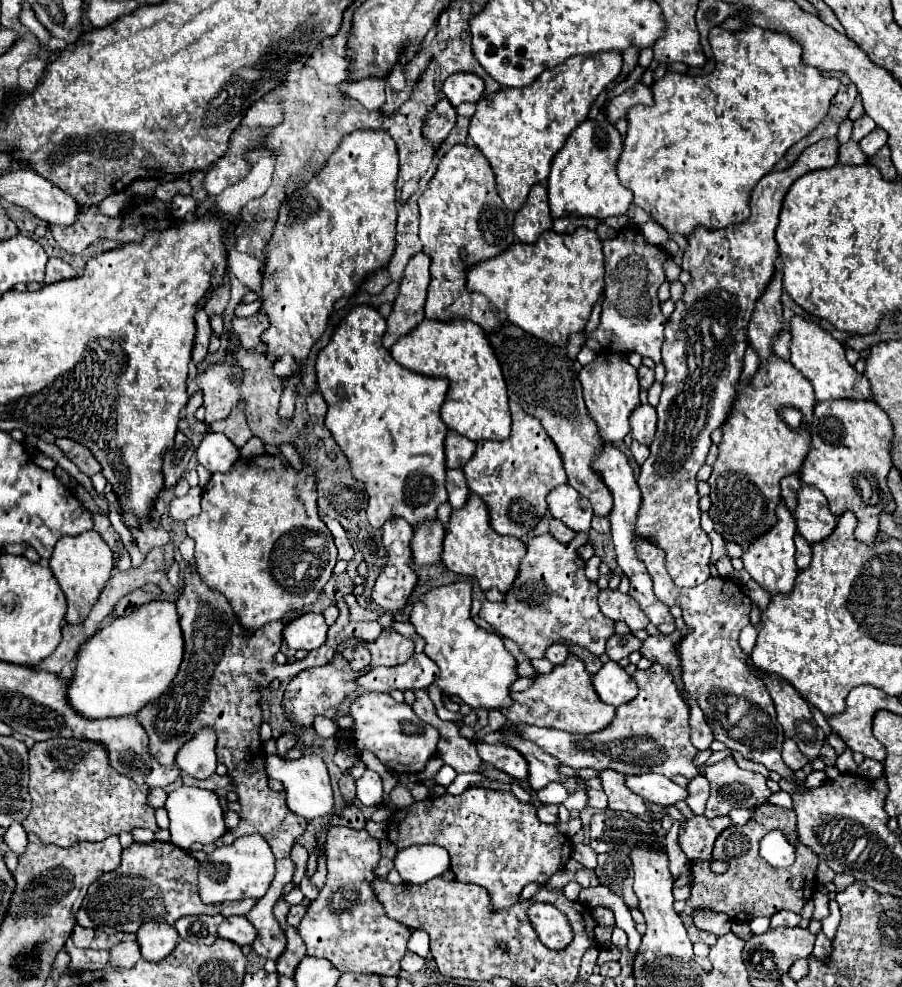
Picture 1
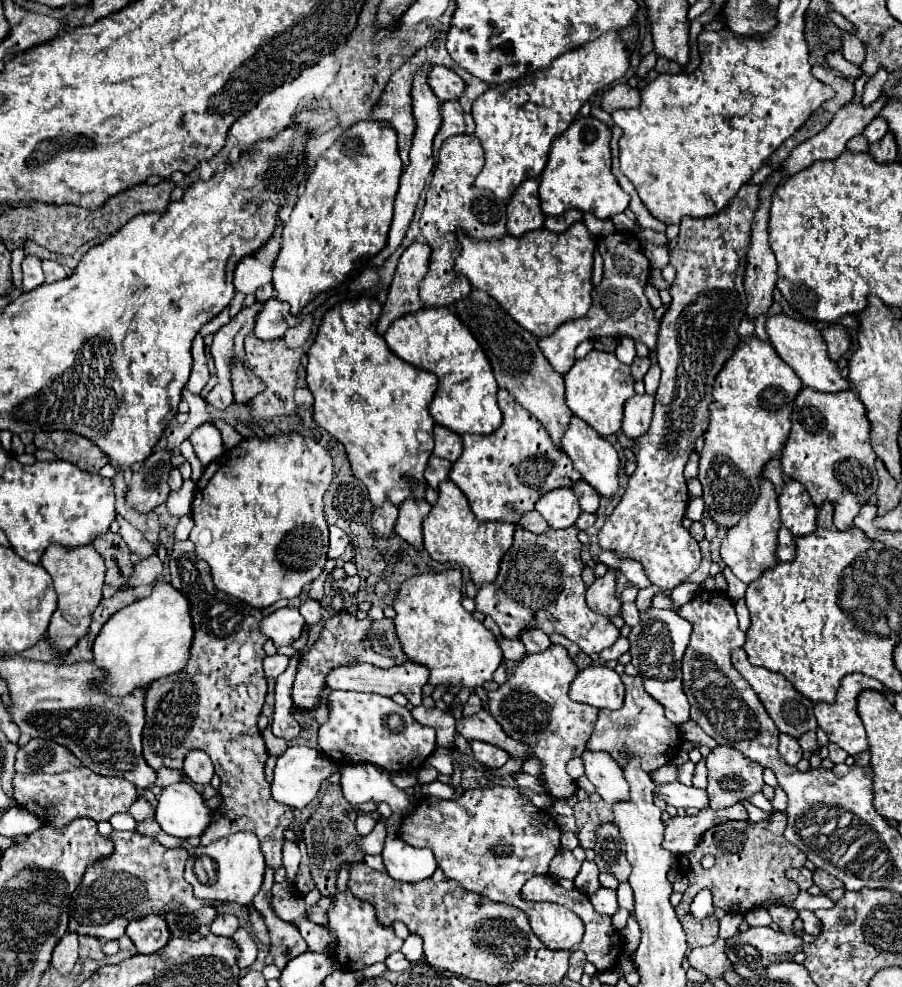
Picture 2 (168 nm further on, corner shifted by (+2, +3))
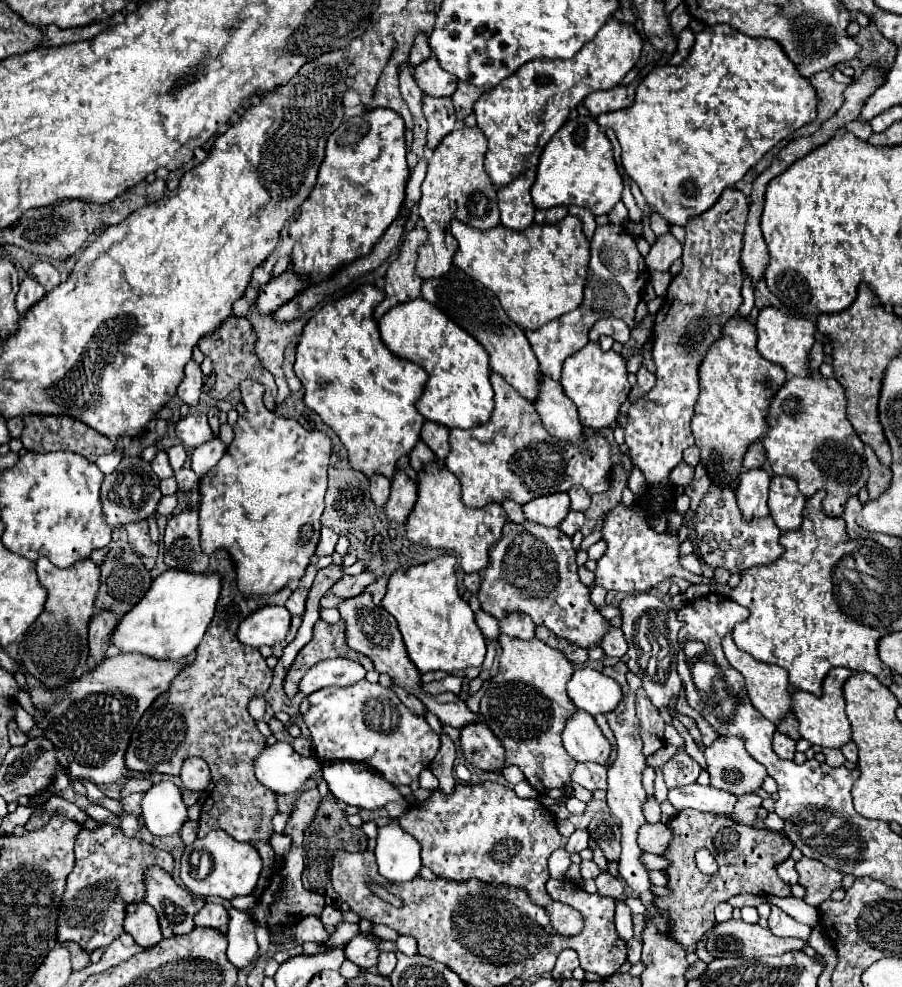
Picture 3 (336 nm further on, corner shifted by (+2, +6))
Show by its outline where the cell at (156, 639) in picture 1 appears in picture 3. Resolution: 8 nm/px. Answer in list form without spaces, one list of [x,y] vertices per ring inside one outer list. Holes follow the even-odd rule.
[[[166,570],[160,574],[146,596],[118,622],[112,642],[122,652],[140,652],[148,656],[186,658],[198,648],[208,624],[216,612],[222,574],[190,574],[184,570]]]

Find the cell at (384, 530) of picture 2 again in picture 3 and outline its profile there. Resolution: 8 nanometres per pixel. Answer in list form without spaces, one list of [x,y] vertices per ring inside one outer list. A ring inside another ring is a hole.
[[[374,474],[374,478],[370,478],[370,494],[376,506],[384,506],[390,496],[390,480],[382,474]]]

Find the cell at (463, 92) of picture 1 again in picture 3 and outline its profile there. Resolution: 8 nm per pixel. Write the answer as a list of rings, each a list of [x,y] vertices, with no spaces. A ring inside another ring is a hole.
[[[430,56],[428,60],[424,60],[422,64],[418,64],[414,70],[412,70],[412,76],[416,80],[416,84],[420,86],[420,90],[428,96],[436,96],[436,98],[442,98],[442,96],[452,96],[456,86],[458,86],[458,78],[454,78],[452,74],[444,72],[436,58]]]

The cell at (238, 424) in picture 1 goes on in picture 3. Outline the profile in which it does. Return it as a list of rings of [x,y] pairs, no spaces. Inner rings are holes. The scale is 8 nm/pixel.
[[[230,316],[222,322],[222,326],[216,330],[216,334],[212,334],[210,338],[202,338],[198,348],[200,352],[212,360],[214,364],[214,372],[216,372],[216,382],[214,386],[208,390],[210,398],[214,400],[224,400],[232,390],[238,388],[238,384],[246,378],[258,378],[264,386],[266,386],[266,394],[264,394],[264,402],[266,408],[272,412],[272,406],[276,406],[276,384],[274,384],[274,376],[262,366],[262,362],[258,362],[258,356],[254,354],[254,330],[250,326],[248,318],[236,318]]]

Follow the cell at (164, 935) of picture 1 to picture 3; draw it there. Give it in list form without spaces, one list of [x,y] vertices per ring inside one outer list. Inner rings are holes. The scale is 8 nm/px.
[[[136,902],[126,908],[124,930],[136,940],[142,948],[152,948],[162,940],[162,932],[158,926],[158,916],[154,908],[146,902]]]

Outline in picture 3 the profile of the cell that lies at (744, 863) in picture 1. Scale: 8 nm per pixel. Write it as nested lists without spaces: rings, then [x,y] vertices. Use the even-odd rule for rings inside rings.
[[[682,810],[672,822],[668,822],[672,832],[670,846],[662,854],[670,866],[664,870],[668,878],[668,896],[654,898],[654,904],[664,914],[670,914],[670,936],[682,946],[694,946],[710,926],[714,926],[714,908],[736,894],[756,894],[756,896],[790,896],[790,886],[776,874],[776,864],[784,862],[792,852],[792,842],[782,838],[772,830],[758,830],[732,818],[702,814],[698,810]],[[698,848],[708,848],[718,860],[718,872],[712,876],[702,874],[696,868],[694,852]]]

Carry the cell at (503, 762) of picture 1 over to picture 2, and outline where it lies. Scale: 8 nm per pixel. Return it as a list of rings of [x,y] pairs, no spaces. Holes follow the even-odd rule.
[[[472,741],[470,747],[472,747],[472,757],[474,757],[476,761],[480,761],[482,765],[490,767],[490,769],[498,769],[498,767],[502,767],[502,765],[510,759],[510,755],[508,755],[506,751],[494,747],[494,745],[490,745],[490,743]]]

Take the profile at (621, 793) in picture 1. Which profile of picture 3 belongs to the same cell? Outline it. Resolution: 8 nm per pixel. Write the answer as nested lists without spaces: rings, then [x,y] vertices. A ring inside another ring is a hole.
[[[576,710],[566,720],[562,730],[562,744],[576,762],[600,762],[604,766],[610,756],[610,744],[600,732],[594,716]]]

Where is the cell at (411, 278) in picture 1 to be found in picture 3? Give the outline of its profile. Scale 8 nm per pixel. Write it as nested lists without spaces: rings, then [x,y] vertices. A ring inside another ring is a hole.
[[[416,226],[414,230],[408,232],[406,240],[400,246],[398,258],[390,264],[386,272],[386,288],[384,288],[386,298],[374,310],[376,320],[380,320],[392,306],[420,296],[422,278],[416,274],[416,260],[418,260],[418,246],[426,238],[428,238],[428,232],[424,226]]]

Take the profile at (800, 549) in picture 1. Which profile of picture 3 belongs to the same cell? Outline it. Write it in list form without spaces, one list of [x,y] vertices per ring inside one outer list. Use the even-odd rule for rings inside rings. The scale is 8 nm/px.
[[[710,486],[704,494],[702,502],[698,504],[694,524],[694,544],[698,556],[712,568],[724,568],[730,574],[740,574],[754,566],[764,566],[778,560],[784,552],[780,540],[780,530],[770,516],[746,520],[738,510],[736,490],[724,486]]]

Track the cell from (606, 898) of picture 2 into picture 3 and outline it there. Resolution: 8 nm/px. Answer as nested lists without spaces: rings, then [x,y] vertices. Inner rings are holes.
[[[602,872],[596,878],[596,886],[598,886],[598,894],[610,896],[610,898],[620,898],[620,894],[624,892],[624,884],[620,882],[620,878],[610,876],[608,872]]]

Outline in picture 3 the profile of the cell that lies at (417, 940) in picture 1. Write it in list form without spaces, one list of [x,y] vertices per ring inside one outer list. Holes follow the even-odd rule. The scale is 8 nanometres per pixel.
[[[398,936],[396,946],[398,946],[398,950],[400,950],[402,954],[406,954],[406,956],[414,956],[414,954],[416,954],[416,942],[414,942],[412,936]]]

